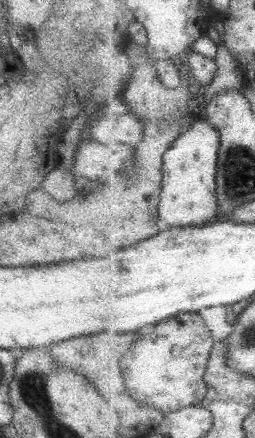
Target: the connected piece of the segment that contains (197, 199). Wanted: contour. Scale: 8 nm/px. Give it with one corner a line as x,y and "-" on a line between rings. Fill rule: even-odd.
207,120
190,122
165,154
160,225
166,228
204,227
216,216
218,160
221,134

